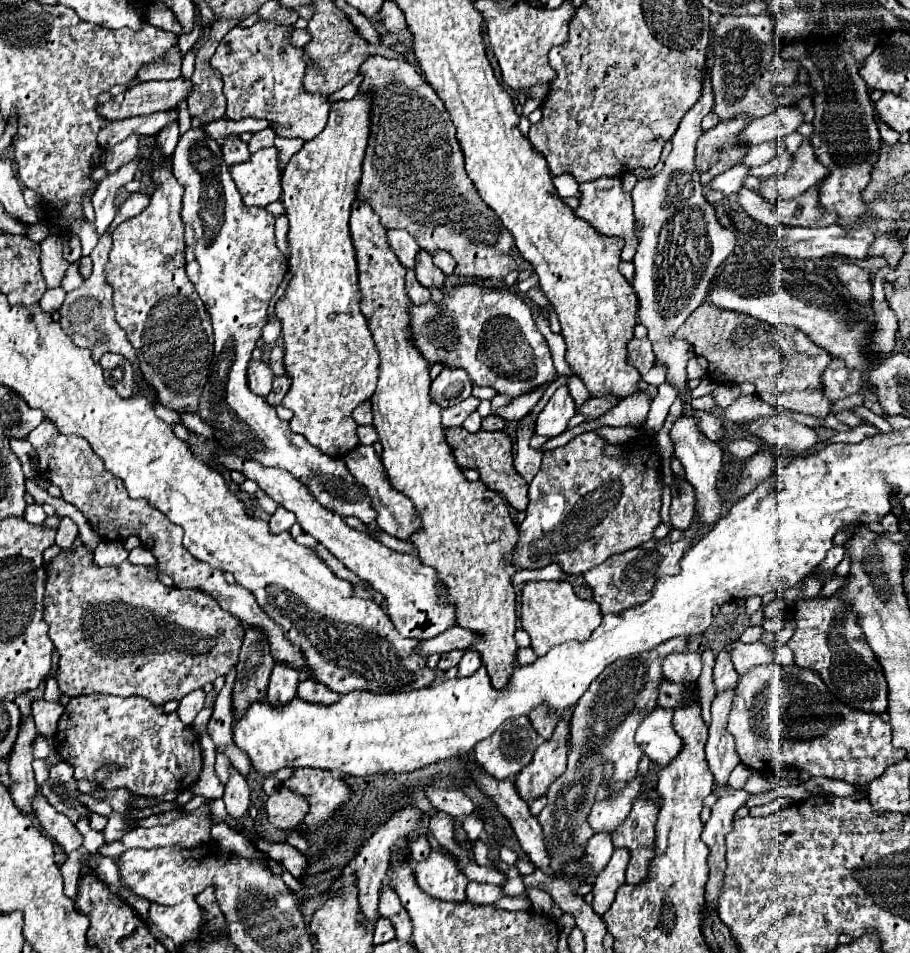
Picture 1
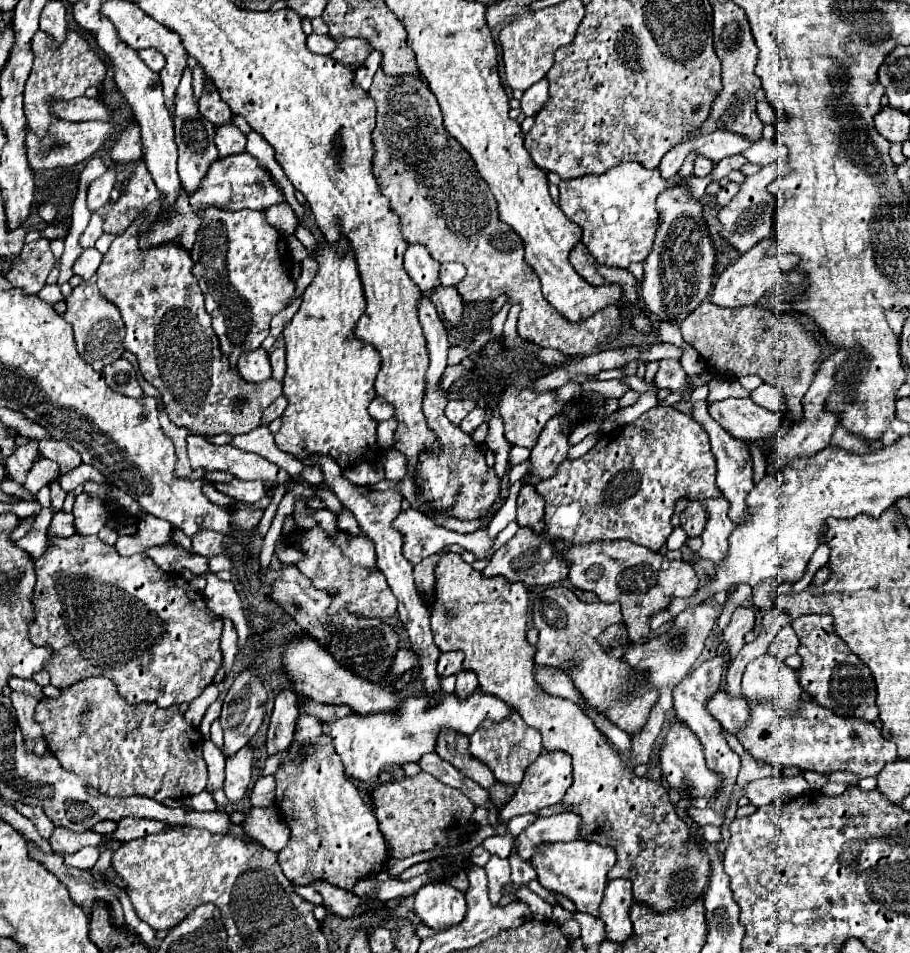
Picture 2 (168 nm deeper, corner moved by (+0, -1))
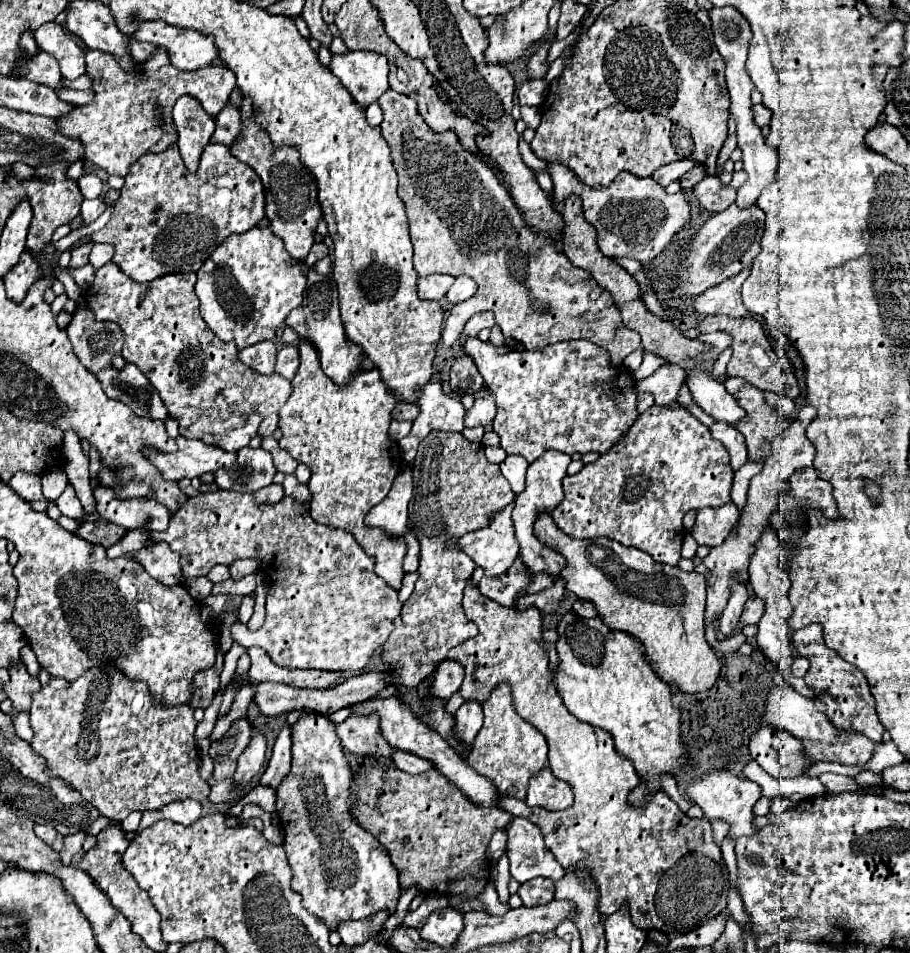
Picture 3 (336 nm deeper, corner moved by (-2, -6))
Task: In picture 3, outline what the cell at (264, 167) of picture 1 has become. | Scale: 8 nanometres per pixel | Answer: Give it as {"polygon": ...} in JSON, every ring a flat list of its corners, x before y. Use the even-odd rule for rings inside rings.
{"polygon":[[173,144,159,154,141,156,129,168,111,220,105,228,101,228,97,234,91,234,89,238,93,242,113,244,113,262,117,262,129,278,133,278,135,282,151,282,161,274,197,272,201,268,201,262,209,258,209,254,223,242,223,238,233,232,241,234,257,226,261,218,265,218,265,190,261,178,257,178,253,168,239,162,229,148,209,144,205,146,205,154,201,156,197,174,189,174,189,170,185,170,185,164,181,162,177,146]]}

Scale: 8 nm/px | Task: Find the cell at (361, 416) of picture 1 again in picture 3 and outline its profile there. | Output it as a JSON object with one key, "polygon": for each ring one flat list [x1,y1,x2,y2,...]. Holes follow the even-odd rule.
{"polygon":[[399,402,391,412,393,420,399,420,399,422,401,420,413,420,413,418,417,418,417,414,419,414,419,406,415,406,411,402]]}

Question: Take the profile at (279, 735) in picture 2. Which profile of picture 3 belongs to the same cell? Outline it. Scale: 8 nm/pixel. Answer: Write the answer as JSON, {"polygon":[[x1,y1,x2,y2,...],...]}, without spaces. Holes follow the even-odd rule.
{"polygon":[[285,724,275,740,273,756,267,764,267,770,261,776,261,784,269,784,277,788,281,778,289,774,289,768,291,768,291,728]]}

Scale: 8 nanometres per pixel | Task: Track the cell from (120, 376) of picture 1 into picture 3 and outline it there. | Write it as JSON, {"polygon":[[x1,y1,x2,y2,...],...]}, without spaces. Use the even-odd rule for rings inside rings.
{"polygon":[[125,364,123,370,117,370,113,366,97,372,99,382,103,384,103,390,109,398,115,398,123,404,127,404,137,416,149,416,149,418,167,418,165,404,161,402,157,390,151,386,149,394,149,380,145,374,139,372,137,366]]}

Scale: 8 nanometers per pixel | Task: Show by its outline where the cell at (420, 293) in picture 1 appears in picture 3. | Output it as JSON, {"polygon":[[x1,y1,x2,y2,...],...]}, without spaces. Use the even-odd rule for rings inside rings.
{"polygon":[[433,430,427,438,423,438,417,456,413,460,413,500,409,502,409,524,421,544,419,554,419,580,411,598,403,604,401,616,397,616,395,630,387,638,383,646,383,662,387,662,393,670,397,664,397,674,393,676,391,684,403,686,417,686,421,684,437,664,447,658,447,652,461,644,465,638,473,638,477,634,477,626,465,618,461,598,467,578,473,574,475,562,469,560,467,554,459,552,455,540,467,532,475,532,479,528,487,528,489,522,501,508,505,508,515,498,509,482,501,474,497,464,487,462,483,454,483,446,469,442,461,432,441,432]]}

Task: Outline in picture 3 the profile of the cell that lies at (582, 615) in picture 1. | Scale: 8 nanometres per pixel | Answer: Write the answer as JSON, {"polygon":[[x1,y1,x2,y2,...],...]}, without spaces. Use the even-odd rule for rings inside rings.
{"polygon":[[569,610,569,612,561,614,561,618,557,622,557,634,559,634,559,640,555,646,559,652,559,664,557,664,557,670,553,676,553,684,557,686,565,706,571,710,573,716,577,716,581,722,587,722,591,726,597,726,597,728,613,734,615,750,619,754,623,754,625,758,629,758,633,762,635,770,643,778,641,786,633,792,633,798,629,798,629,802,633,802,635,806,643,806,647,802,649,794,661,788,661,784,657,782,659,774,663,774,663,772,675,774,675,770,679,770,679,766,683,764,681,758,685,756,685,748,679,740,681,710,677,706,673,706,673,702,671,702,669,684,663,682,651,670,651,666,645,662,643,650,641,650,641,644,637,642,637,638,633,638,627,632,609,628,599,616,579,618,573,610]]}

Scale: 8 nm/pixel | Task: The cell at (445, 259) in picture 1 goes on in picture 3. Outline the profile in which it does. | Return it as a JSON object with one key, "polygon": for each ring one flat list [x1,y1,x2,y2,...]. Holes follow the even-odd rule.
{"polygon":[[457,276,445,298,451,304,457,304,457,302,463,302,463,300,471,298,475,294,475,290,477,290,477,284,473,282,473,278,469,278,469,276]]}

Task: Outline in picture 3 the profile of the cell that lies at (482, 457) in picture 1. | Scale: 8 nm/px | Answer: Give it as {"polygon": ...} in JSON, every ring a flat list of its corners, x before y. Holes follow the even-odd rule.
{"polygon":[[541,512,533,530,541,544,557,550,565,558,565,568,561,576,565,580,565,588,579,598,591,600,599,616,605,618,607,626,621,628,635,636,645,646,645,658,651,668,665,680,675,682,677,688,685,694,695,694,711,688,719,676,719,660,711,646,705,640,705,626,703,626,703,612,705,612,705,590,707,580,699,572,683,572,677,566,667,566,655,562,647,552,641,552,633,546,623,546,621,542,609,538,593,538,593,540,575,540,563,534,561,528,553,522,551,514]]}

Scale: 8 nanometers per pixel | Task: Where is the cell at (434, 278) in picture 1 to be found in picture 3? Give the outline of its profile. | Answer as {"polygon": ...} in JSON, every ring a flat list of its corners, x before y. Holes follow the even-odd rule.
{"polygon":[[473,336,465,340,463,350,467,356,473,358,479,374,497,400,493,430,501,438,501,448,507,454,523,456,527,462,537,460,549,448,565,454,585,454,591,450,603,454,613,442,617,442,617,438,625,434,625,430,639,416,633,376,623,366,609,366,609,356,593,346,589,340,567,340,535,352,519,352,509,346,493,346,491,342,481,342,477,336]]}

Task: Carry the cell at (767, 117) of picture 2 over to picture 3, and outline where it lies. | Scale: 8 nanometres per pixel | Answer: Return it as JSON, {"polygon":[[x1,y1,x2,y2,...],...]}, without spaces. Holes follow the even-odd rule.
{"polygon":[[755,104,753,106,753,114,755,114,755,122,757,126,769,126,771,122,771,110,765,106,765,104]]}

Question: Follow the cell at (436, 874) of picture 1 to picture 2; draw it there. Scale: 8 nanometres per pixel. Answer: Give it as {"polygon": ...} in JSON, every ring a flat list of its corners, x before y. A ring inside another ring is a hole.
{"polygon":[[423,885,415,893,415,915,431,929,443,931,459,925,465,917,465,895,451,885]]}

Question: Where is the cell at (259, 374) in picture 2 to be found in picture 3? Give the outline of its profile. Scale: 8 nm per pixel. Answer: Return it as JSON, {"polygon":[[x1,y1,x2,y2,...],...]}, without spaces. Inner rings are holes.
{"polygon":[[261,342,239,352,239,360,245,366,265,376,275,372,275,356,277,356,277,348,273,342]]}

